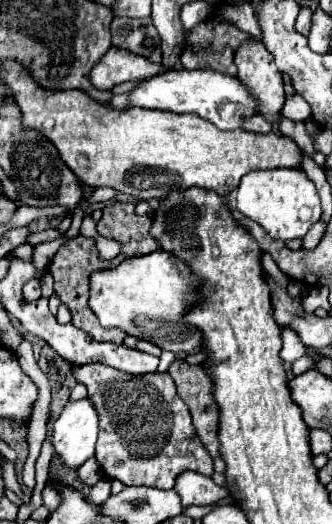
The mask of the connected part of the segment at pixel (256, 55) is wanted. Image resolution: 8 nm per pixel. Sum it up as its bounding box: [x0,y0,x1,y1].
[234,36,284,122]

